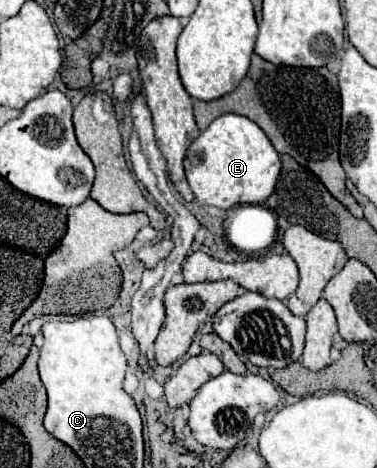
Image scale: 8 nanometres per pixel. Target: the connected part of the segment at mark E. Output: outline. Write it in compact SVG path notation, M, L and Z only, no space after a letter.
M226 113L214 119L190 145L184 170L198 203L230 209L238 203L262 203L272 195L280 175L280 157L254 121L236 113Z

